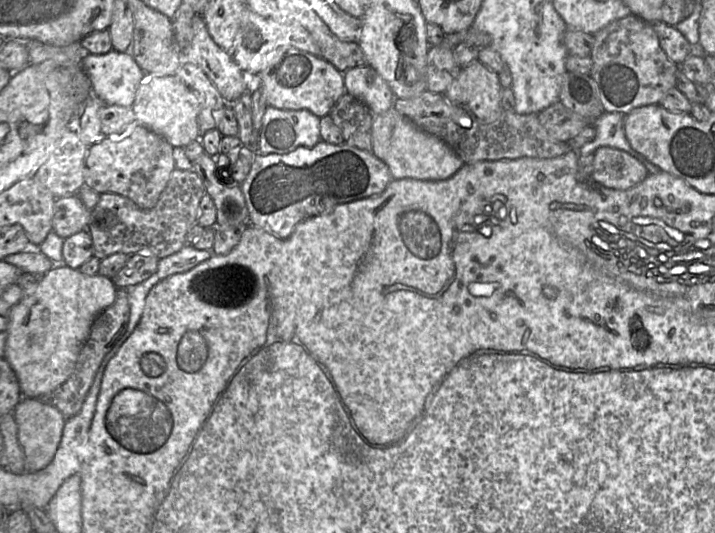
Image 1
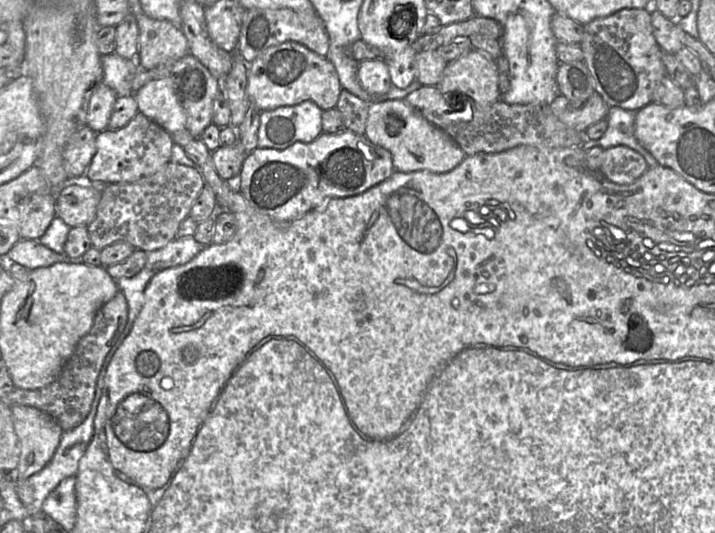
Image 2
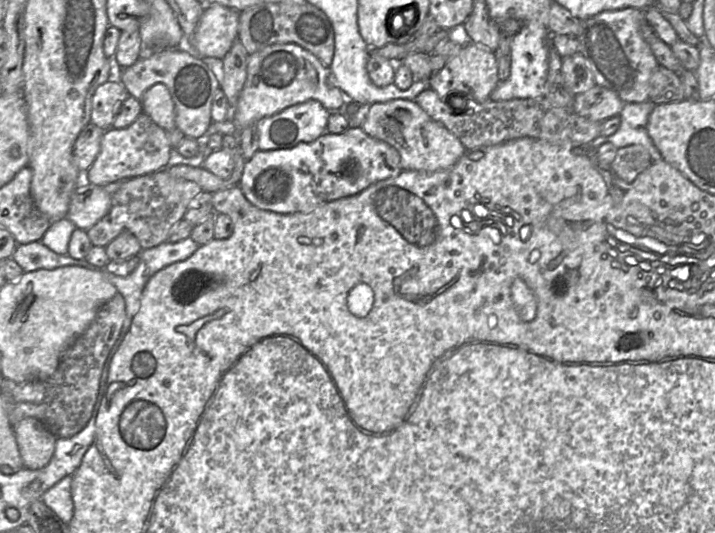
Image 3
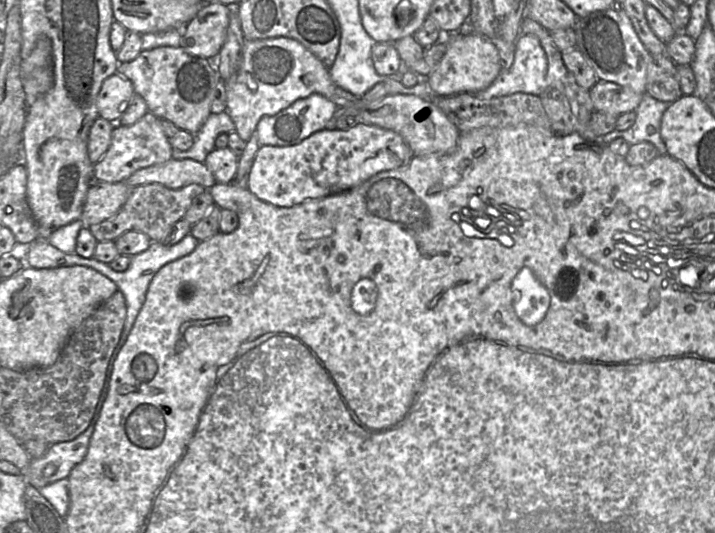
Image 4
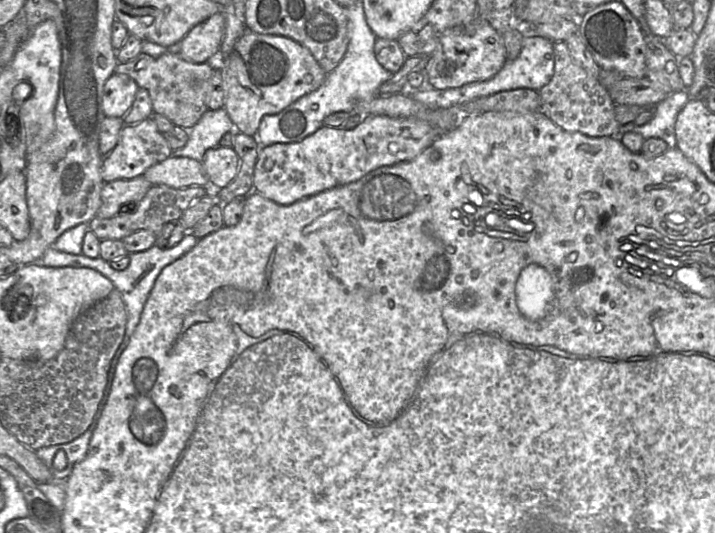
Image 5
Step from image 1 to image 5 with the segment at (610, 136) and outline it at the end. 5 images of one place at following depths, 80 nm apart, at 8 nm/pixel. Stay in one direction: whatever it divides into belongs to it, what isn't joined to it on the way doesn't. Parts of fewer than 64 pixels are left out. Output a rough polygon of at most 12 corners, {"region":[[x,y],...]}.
{"region":[[680,89],[653,107],[653,117],[642,125],[620,125],[615,137],[635,132],[675,146],[675,121],[690,99]]}

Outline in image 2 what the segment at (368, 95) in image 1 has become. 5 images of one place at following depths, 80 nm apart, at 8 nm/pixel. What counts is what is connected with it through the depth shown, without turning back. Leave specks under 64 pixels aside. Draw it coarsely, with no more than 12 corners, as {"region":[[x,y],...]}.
{"region":[[382,59],[359,62],[361,87],[375,98],[392,86]]}

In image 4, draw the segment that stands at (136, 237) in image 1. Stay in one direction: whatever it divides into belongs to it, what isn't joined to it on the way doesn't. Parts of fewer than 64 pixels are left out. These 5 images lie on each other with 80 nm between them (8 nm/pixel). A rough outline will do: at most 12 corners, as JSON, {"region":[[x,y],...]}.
{"region":[[139,185],[114,216],[88,228],[98,242],[127,231],[152,242],[206,189]]}

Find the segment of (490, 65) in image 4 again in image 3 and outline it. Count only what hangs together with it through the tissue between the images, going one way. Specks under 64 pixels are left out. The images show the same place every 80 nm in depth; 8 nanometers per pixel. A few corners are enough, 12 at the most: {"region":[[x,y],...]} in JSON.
{"region":[[468,42],[429,78],[439,97],[489,100],[494,52]]}

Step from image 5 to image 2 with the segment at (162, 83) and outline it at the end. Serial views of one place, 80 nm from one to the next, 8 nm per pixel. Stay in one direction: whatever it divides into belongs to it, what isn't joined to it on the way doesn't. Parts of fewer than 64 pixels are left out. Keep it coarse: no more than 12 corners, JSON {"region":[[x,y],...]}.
{"region":[[188,54],[151,70],[139,68],[146,83],[169,82],[186,112],[186,129],[199,138],[212,123],[222,81]]}

